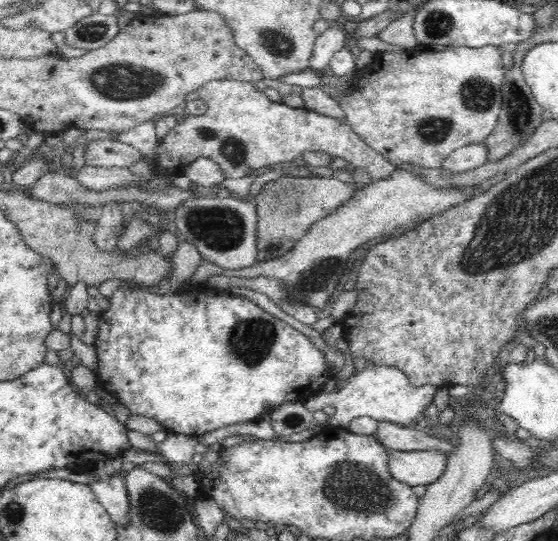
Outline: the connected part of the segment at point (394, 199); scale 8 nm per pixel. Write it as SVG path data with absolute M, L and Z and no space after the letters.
M395 169L390 178L361 185L350 200L336 208L332 214L317 220L284 256L264 262L258 261L251 267L228 271L226 274L236 279L276 279L285 286L287 296L291 300L305 302L323 315L331 305L328 300L344 276L343 271L347 270L344 264L348 256L358 246L376 236L388 236L405 222L427 221L451 206L466 202L472 198L472 190L474 186L434 188L411 170Z

